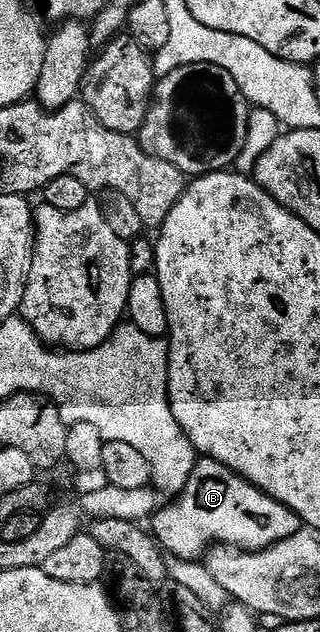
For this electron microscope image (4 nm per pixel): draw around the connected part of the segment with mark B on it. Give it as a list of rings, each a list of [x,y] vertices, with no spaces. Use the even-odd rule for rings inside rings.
[[[206,458],[196,459],[193,474],[189,474],[189,482],[185,490],[178,499],[168,504],[171,504],[168,508],[167,505],[160,507],[159,511],[151,517],[149,528],[164,553],[184,562],[198,561],[212,547],[213,542],[242,548],[245,552],[259,552],[285,538],[293,538],[293,534],[297,534],[299,529],[304,527],[303,519],[293,510],[289,510],[289,506],[277,502],[272,496],[265,494],[260,488],[253,486],[221,462]]]

